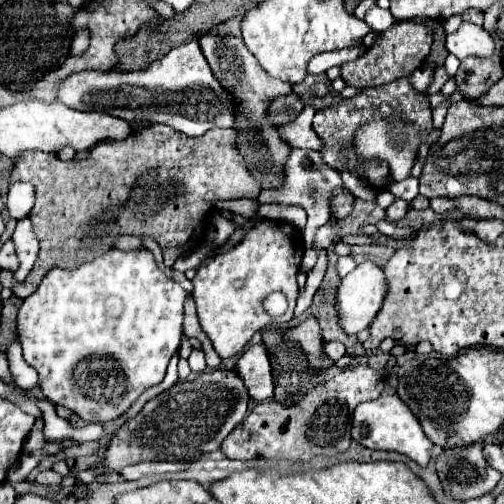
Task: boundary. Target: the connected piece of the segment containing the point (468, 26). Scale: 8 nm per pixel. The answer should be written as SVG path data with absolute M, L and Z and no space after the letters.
M462 23L460 29L446 37L446 49L456 55L460 61L466 57L492 57L494 55L494 39L490 33L472 23Z

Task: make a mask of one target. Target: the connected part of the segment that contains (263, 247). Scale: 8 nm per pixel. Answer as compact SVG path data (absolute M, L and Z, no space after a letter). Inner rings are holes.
M262 221L252 227L252 231L248 231L232 251L218 253L206 267L198 267L196 277L192 279L192 297L196 301L200 325L222 359L240 353L256 331L292 319L298 297L296 275L302 255L304 241L300 229L284 221ZM274 291L282 291L288 297L288 311L280 319L266 315L262 307L266 295Z

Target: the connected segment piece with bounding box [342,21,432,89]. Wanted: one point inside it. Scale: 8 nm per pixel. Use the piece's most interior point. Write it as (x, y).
(405, 45)

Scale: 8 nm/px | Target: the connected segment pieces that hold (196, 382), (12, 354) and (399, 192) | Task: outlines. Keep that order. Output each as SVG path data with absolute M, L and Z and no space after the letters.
M224 369L204 371L194 379L178 381L174 387L150 399L134 419L126 421L112 433L112 439L102 455L104 473L120 473L122 467L136 465L140 461L196 461L202 453L216 451L228 437L228 433L246 417L246 411L248 411L248 391L242 379L234 371L224 371Z
M14 341L10 345L10 351L8 351L8 361L10 361L10 371L12 371L12 379L26 391L32 391L38 383L38 373L34 371L34 367L30 367L24 357L22 357L22 347L18 341Z
M408 177L400 182L393 182L389 188L389 191L395 195L398 199L411 202L419 193L418 179L414 177Z

